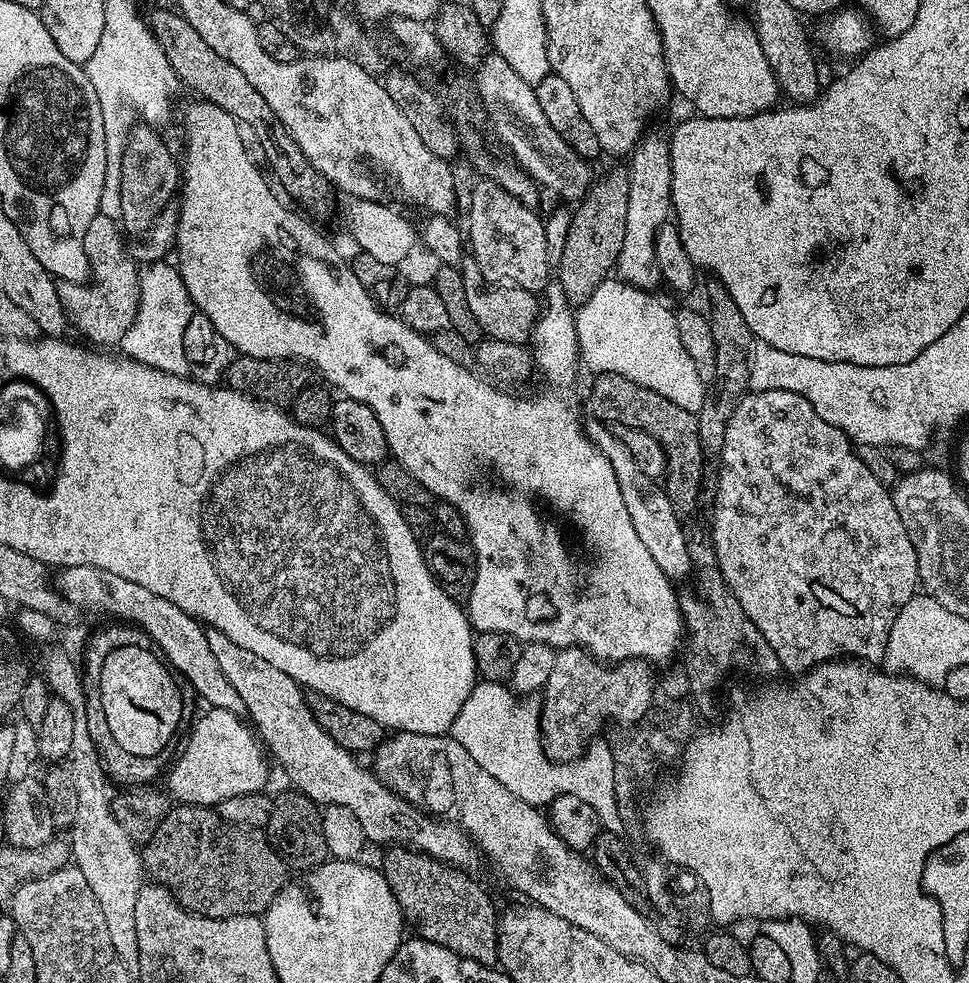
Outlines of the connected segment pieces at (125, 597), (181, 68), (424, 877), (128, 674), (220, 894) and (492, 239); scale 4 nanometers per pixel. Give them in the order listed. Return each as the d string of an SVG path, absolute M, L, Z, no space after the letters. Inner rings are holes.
M70 566L59 569L55 575L55 583L60 583L59 591L69 604L89 608L92 612L105 612L120 620L129 620L132 623L129 625L146 633L159 655L188 680L191 691L196 691L208 708L221 708L237 714L244 712L244 703L238 690L230 686L230 678L222 674L222 666L218 666L214 650L210 650L205 627L199 620L186 614L186 610L178 610L174 602L146 590L146 586L138 586L138 582L130 582L130 578L118 578L118 574L110 574L110 570L98 570L94 566Z
M158 9L150 16L150 27L170 62L175 79L179 83L181 80L186 87L193 88L199 99L222 106L222 110L226 110L226 114L230 114L237 122L250 122L250 126L257 130L263 129L264 119L272 116L270 106L266 106L266 98L262 98L262 94L250 86L246 74L242 74L238 66L233 66L231 62L226 62L226 58L222 58L222 54L210 50L210 46L202 42L198 30L194 30L194 26L190 26L190 22L186 22L179 11L171 11Z
M392 846L385 852L388 853L384 856L382 871L411 931L413 928L419 939L446 946L446 950L454 950L454 954L470 958L470 962L493 967L500 958L496 937L498 908L496 912L487 890L478 881L471 880L467 871L434 860L411 847Z
M122 646L106 658L100 689L106 723L118 746L131 756L159 757L159 752L171 742L184 712L184 704L180 701L182 692L169 665L152 648Z
M177 803L169 807L167 814L158 822L158 826L152 831L152 837L142 846L142 868L146 873L147 879L153 884L161 884L188 912L193 912L206 918L221 920L222 918L234 918L235 916L260 916L267 912L268 907L274 902L274 898L284 889L284 885L289 883L290 869L279 852L273 845L273 842L263 831L253 830L251 828L239 828L230 822L226 822L220 817L219 811L215 807L205 806L203 804L182 804Z
M487 178L477 179L478 182L472 188L472 201L468 204L468 232L466 228L466 240L470 245L470 256L471 259L476 261L478 270L482 274L484 281L489 284L489 286L495 286L497 288L517 288L518 290L526 290L527 292L533 294L543 293L544 289L548 287L550 283L550 277L548 275L553 275L554 268L548 265L548 232L544 229L544 224L535 216L533 209L524 205L518 197L514 197L513 194L507 193L506 190L502 188L501 185L496 184L494 181Z

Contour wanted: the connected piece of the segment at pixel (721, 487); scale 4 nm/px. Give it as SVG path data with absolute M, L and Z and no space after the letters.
M790 390L749 391L738 402L738 406L734 406L734 414L730 414L730 422L726 422L726 442L720 455L716 501L712 504L710 515L710 535L722 578L727 582L734 598L738 598L738 606L746 610L746 618L750 618L750 622L758 626L762 638L770 642L785 673L803 674L827 660L841 658L855 658L873 666L883 661L894 618L898 618L902 606L906 606L906 602L910 602L910 598L918 592L920 571L914 542L910 542L910 534L906 534L906 526L902 526L902 518L898 518L891 491L882 482L878 482L874 474L870 474L870 466L866 466L866 462L858 458L853 441L848 439L847 434L838 426L830 426L830 422L821 418L818 410L814 410L814 406L810 406L810 402L802 398L802 394L794 394Z

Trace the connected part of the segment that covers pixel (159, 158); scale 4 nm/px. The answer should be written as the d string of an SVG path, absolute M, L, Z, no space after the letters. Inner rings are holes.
M137 123L128 134L124 153L120 156L121 216L118 219L125 233L139 238L162 214L162 208L177 195L182 184L182 168L172 157L168 144L160 140L155 127Z

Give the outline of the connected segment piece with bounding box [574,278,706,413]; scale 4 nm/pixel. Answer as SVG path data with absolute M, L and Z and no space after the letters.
M609 278L603 280L591 298L575 309L574 315L580 358L585 369L588 367L592 374L622 374L622 378L630 378L630 382L638 382L638 386L646 386L654 390L654 394L662 394L662 398L670 398L670 402L699 413L706 391L705 377L701 376L690 354L686 354L686 346L682 346L676 312L668 309L656 294L636 288L619 278Z

